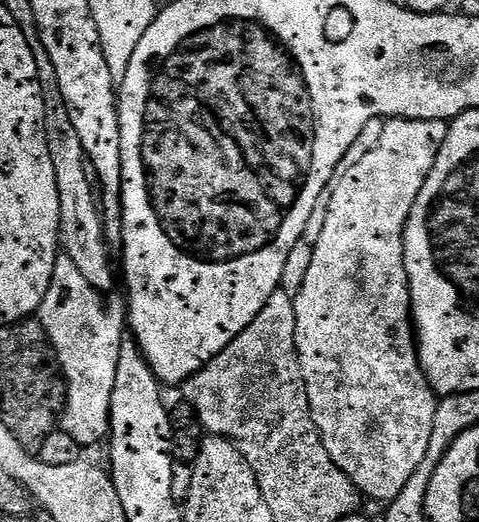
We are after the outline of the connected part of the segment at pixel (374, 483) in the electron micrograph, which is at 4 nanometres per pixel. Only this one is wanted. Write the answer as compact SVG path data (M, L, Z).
M395 117L386 121L384 135L380 135L380 143L356 164L351 167L342 178L333 182L328 193L327 214L324 220L324 229L320 234L319 242L314 245L312 264L308 267L308 275L304 278L304 283L300 287L299 294L293 297L294 310L296 311L296 351L298 352L298 362L302 368L302 378L306 384L306 394L310 404L310 414L318 428L320 439L336 467L352 479L352 483L358 488L359 494L363 498L371 497L374 501L389 503L404 491L404 483L412 479L412 471L424 463L424 455L428 455L428 438L432 435L432 419L436 419L436 407L439 398L435 396L426 378L422 375L422 370L416 356L416 345L412 340L412 314L410 311L410 284L408 275L404 267L404 247L402 246L402 236L406 230L406 221L410 217L412 207L436 163L436 155L444 143L444 139L450 130L449 124L445 121L421 121L420 119L404 119Z

